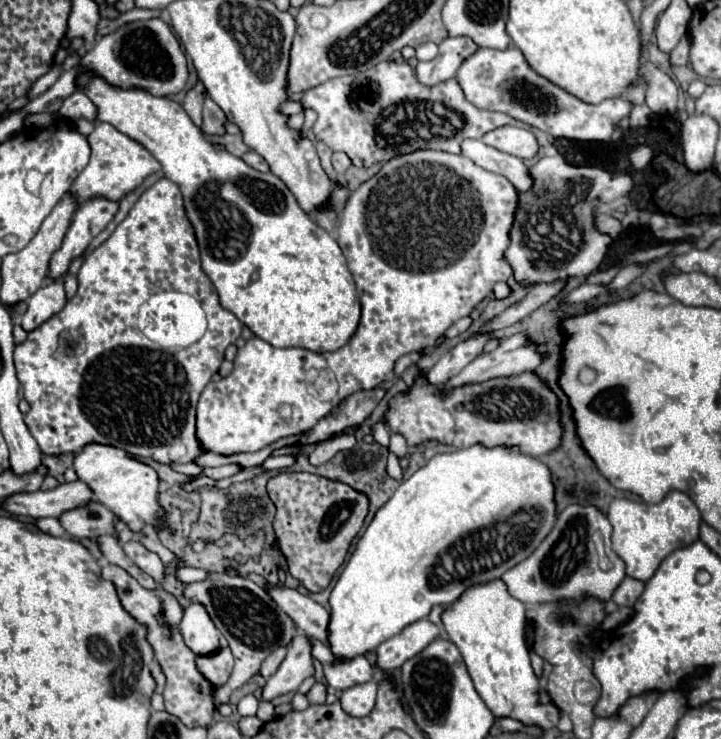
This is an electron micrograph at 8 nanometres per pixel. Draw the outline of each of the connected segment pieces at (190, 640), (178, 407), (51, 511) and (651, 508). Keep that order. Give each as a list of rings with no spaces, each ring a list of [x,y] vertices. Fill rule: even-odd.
[[[191,604],[183,612],[179,632],[195,656],[209,656],[219,650],[219,632],[201,604]]]
[[[161,178],[159,182],[155,182],[151,188],[147,188],[139,200],[133,204],[133,208],[129,210],[129,214],[125,216],[125,220],[115,228],[113,236],[109,236],[99,248],[95,248],[93,252],[89,252],[79,268],[79,290],[77,294],[67,302],[67,306],[55,314],[53,318],[49,318],[47,322],[43,322],[39,328],[35,328],[33,332],[29,332],[27,340],[23,344],[19,344],[15,348],[15,368],[17,368],[17,378],[21,382],[21,386],[25,388],[25,400],[29,402],[31,410],[25,414],[25,424],[31,432],[33,438],[37,438],[37,444],[41,448],[43,454],[51,454],[51,456],[59,456],[59,454],[79,454],[87,444],[107,444],[107,446],[115,446],[125,450],[129,456],[133,458],[153,458],[155,462],[161,464],[171,464],[171,462],[191,462],[197,454],[201,454],[201,446],[197,444],[197,436],[195,436],[195,408],[197,408],[197,400],[201,390],[205,388],[205,384],[209,384],[209,380],[213,378],[213,374],[217,374],[221,362],[223,362],[223,352],[225,348],[235,342],[241,334],[243,324],[237,320],[235,314],[231,314],[229,310],[225,310],[219,304],[217,292],[213,288],[213,284],[209,282],[209,278],[205,276],[205,272],[201,270],[201,262],[199,262],[199,248],[197,248],[197,240],[195,240],[195,232],[185,216],[185,208],[183,208],[183,200],[181,200],[181,192],[177,188],[177,184],[173,184],[167,178]]]
[[[81,480],[59,484],[53,490],[37,490],[27,494],[13,494],[1,502],[1,508],[15,516],[31,516],[31,518],[57,518],[61,512],[69,508],[77,508],[93,500],[93,492]]]
[[[679,490],[669,492],[659,504],[645,504],[629,498],[615,498],[609,506],[607,518],[613,526],[613,550],[625,562],[627,574],[635,580],[649,580],[657,570],[657,564],[677,550],[683,542],[685,546],[699,538],[701,514],[693,500]]]

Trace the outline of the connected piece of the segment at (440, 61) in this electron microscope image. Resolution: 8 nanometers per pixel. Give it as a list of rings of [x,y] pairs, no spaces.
[[[465,36],[445,38],[439,44],[437,58],[417,64],[417,68],[415,68],[417,80],[423,86],[435,86],[439,82],[453,78],[457,68],[461,66],[461,60],[465,60],[465,56],[471,56],[475,50],[477,50],[477,46],[473,44],[473,40],[469,40]]]

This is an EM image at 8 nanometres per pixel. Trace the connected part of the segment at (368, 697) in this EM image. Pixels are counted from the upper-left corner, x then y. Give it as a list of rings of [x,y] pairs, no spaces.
[[[367,682],[367,684],[359,684],[359,686],[343,690],[339,694],[339,704],[349,716],[361,718],[373,710],[375,696],[377,696],[377,684]]]

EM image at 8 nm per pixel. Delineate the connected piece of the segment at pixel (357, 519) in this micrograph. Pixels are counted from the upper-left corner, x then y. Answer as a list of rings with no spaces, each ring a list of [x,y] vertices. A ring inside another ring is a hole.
[[[281,472],[269,480],[267,492],[277,506],[273,528],[279,550],[287,558],[289,574],[301,580],[307,590],[321,592],[343,564],[351,540],[361,530],[369,508],[367,500],[347,484],[307,472]]]

